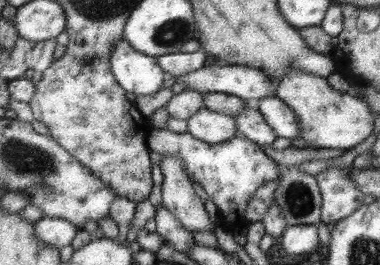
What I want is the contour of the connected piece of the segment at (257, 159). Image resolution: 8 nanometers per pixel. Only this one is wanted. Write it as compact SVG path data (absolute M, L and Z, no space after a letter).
M154 129L147 134L146 142L151 151L158 154L174 155L182 162L188 176L194 183L206 190L210 200L216 205L220 222L216 226L230 232L238 233L250 226L246 223L244 213L254 193L262 184L279 179L280 170L272 156L247 138L235 135L218 144L208 144L194 138L190 133L174 133L168 129Z

